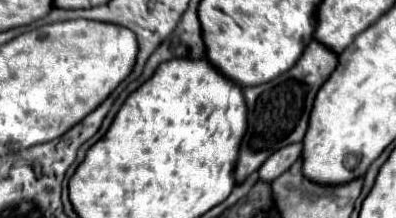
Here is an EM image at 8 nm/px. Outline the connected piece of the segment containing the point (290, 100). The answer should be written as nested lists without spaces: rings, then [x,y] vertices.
[[[310,42],[292,70],[288,70],[286,74],[262,86],[242,88],[246,98],[246,108],[248,108],[248,128],[238,150],[238,162],[234,170],[236,184],[242,184],[276,150],[302,142],[308,128],[308,118],[310,118],[316,92],[332,74],[332,70],[336,68],[336,62],[338,62],[338,56],[334,52],[330,52],[318,42]]]

